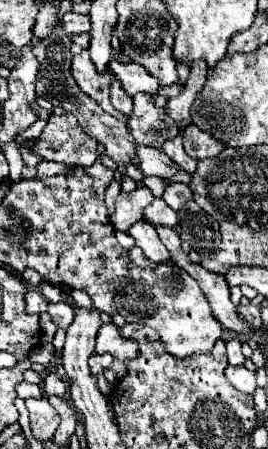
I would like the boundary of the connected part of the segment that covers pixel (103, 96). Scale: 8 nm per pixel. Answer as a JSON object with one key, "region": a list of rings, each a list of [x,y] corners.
{"region":[[[80,53],[80,55],[72,57],[72,69],[70,71],[72,71],[72,77],[78,83],[82,93],[92,97],[106,113],[112,113],[118,121],[126,123],[126,117],[120,115],[118,109],[112,109],[112,103],[110,103],[110,83],[114,79],[112,71],[106,73],[106,77],[98,77],[88,53]]]}

